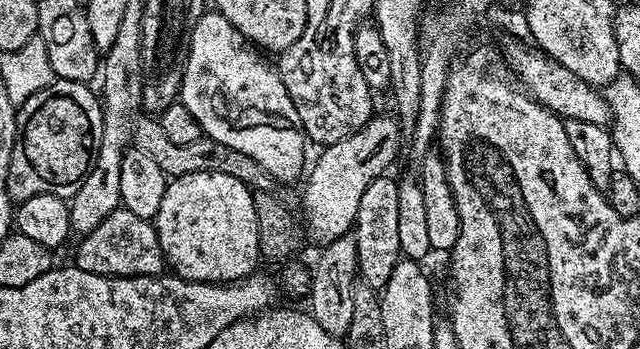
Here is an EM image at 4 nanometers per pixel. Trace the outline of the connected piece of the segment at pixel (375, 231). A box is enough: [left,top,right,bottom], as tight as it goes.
[353,175,402,291]

